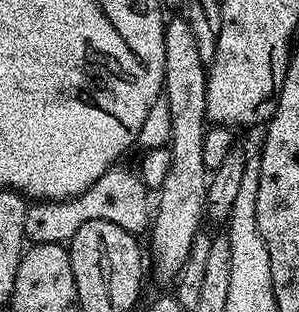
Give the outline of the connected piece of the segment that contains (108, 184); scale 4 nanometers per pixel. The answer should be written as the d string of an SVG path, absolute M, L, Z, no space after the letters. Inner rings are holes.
M115 166L103 173L87 191L67 200L41 200L30 203L27 207L24 232L26 239L38 244L66 243L73 239L75 230L89 221L113 222L134 234L148 227L151 216L151 202L147 200L149 190L140 177Z

